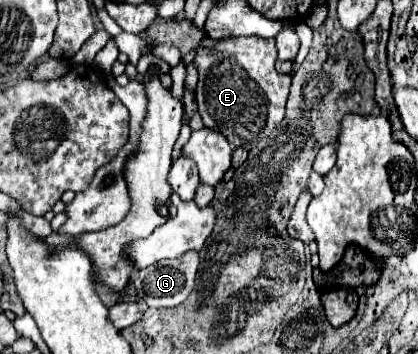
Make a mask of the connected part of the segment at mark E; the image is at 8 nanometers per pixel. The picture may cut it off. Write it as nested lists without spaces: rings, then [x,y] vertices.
[[[258,35],[226,37],[226,39],[220,39],[214,47],[196,49],[194,65],[198,69],[200,81],[198,81],[194,97],[196,97],[198,111],[204,119],[204,125],[208,129],[220,131],[232,147],[250,149],[256,141],[268,137],[278,127],[278,123],[286,117],[286,101],[288,101],[288,93],[290,93],[292,75],[278,73],[274,63],[276,63],[276,45],[274,45],[272,37],[270,39],[264,39]]]

